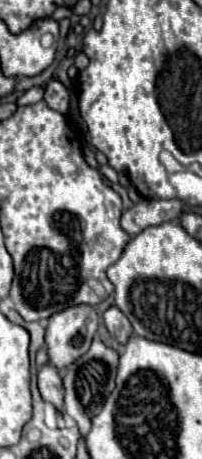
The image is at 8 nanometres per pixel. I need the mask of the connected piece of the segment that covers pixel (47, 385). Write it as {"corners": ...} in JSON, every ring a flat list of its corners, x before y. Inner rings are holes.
{"corners":[[44,365,38,369,38,389,44,401,52,403,56,411,62,413,64,409,64,387,60,373,52,365]]}

